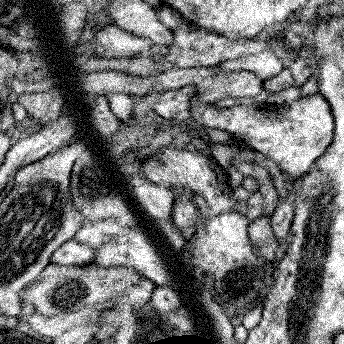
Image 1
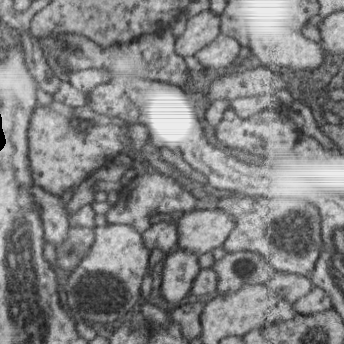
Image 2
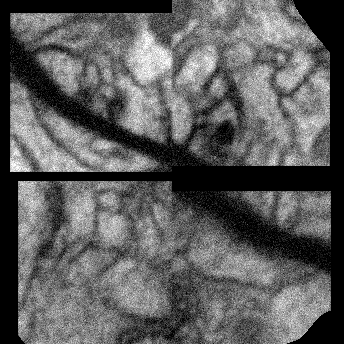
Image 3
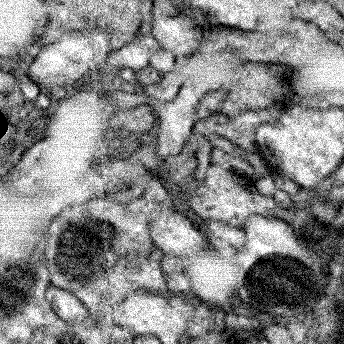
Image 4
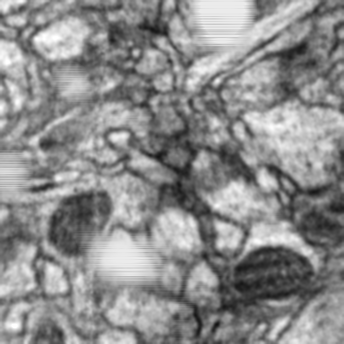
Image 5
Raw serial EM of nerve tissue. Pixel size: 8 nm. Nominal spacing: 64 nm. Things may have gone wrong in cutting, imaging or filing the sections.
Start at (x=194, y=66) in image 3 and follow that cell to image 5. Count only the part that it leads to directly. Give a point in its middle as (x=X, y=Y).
(x=203, y=289)

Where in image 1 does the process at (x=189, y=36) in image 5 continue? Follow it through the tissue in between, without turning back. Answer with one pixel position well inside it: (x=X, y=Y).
(x=136, y=16)

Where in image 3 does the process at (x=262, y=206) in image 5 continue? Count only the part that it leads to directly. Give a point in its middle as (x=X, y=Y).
(x=139, y=117)

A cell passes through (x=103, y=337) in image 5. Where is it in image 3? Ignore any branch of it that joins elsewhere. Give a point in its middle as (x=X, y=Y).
(x=300, y=62)

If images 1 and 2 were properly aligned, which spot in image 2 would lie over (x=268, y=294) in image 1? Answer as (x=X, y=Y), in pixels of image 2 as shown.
(x=67, y=306)

